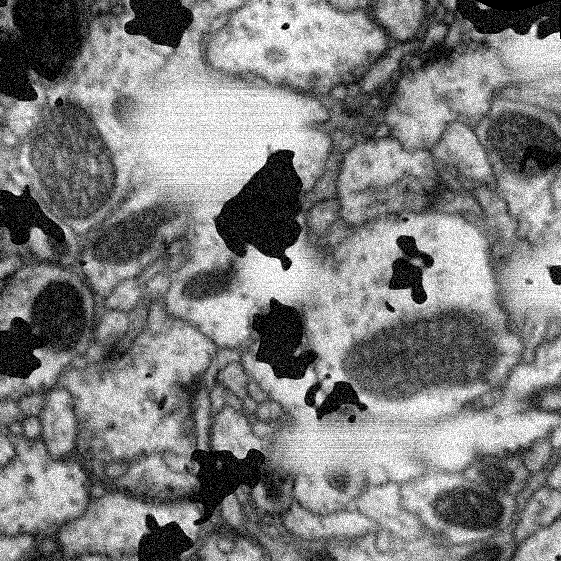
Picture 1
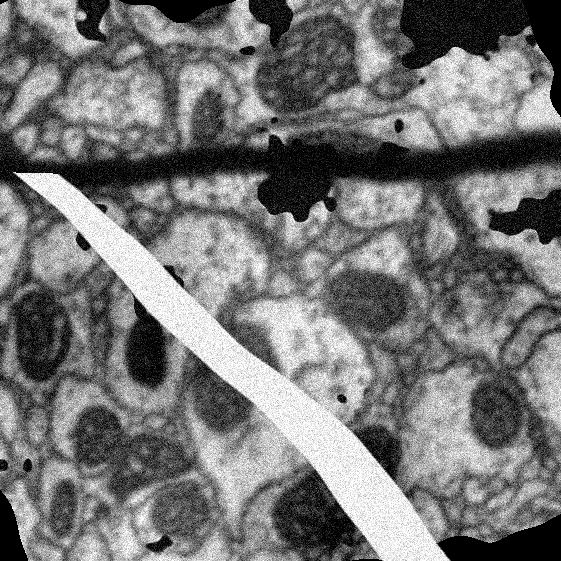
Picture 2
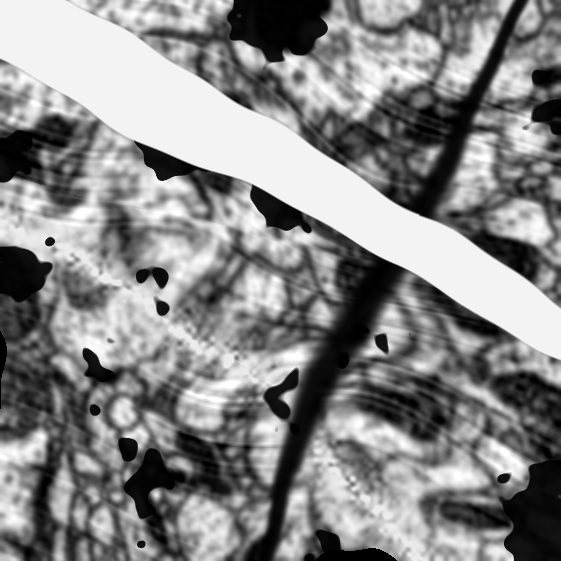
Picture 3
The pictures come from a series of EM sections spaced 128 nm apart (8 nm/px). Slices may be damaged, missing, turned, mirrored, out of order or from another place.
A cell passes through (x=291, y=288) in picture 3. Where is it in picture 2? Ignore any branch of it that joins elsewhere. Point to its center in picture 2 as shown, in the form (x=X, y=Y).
(x=339, y=240)

